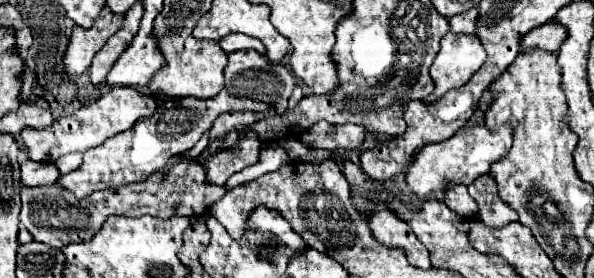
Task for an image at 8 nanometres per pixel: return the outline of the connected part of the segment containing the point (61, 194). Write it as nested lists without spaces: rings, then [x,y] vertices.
[[[179,163],[175,165],[167,177],[163,171],[151,175],[145,183],[125,185],[115,189],[105,189],[91,193],[83,199],[77,199],[71,191],[59,185],[45,185],[45,187],[23,187],[21,189],[21,213],[19,221],[25,229],[33,235],[35,241],[45,243],[49,247],[63,247],[69,243],[81,243],[93,237],[103,221],[109,215],[125,215],[125,217],[141,217],[141,215],[155,215],[161,219],[169,219],[173,215],[185,217],[199,217],[205,213],[213,201],[225,195],[225,187],[205,185],[205,169],[197,163]]]

